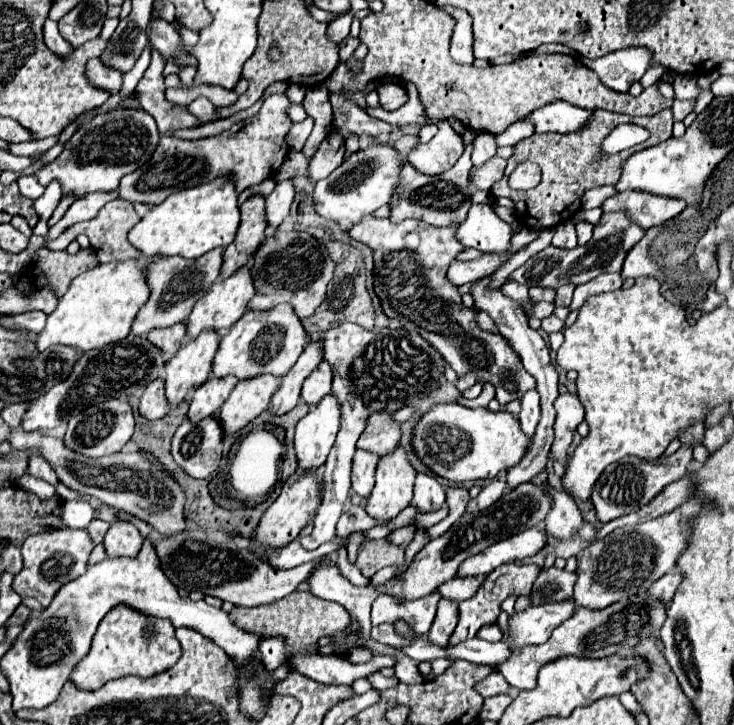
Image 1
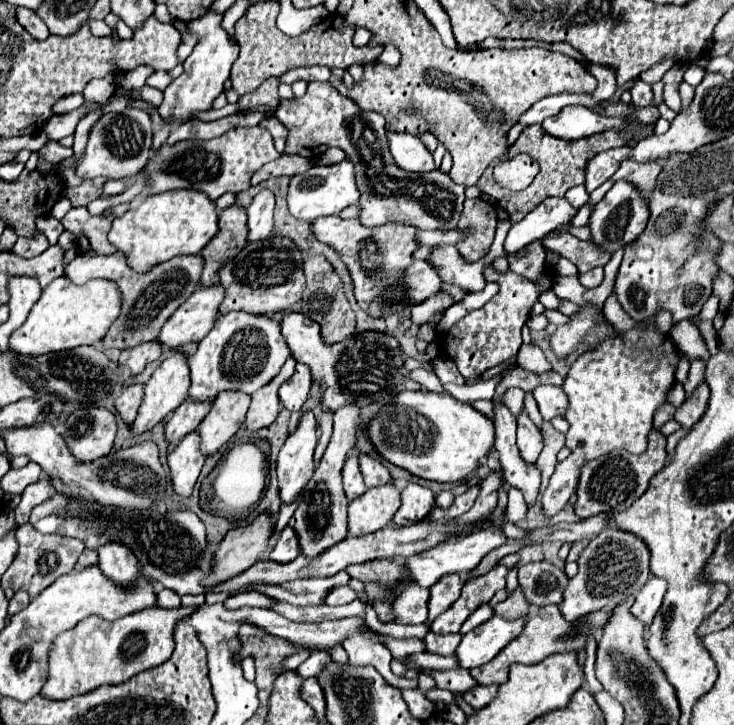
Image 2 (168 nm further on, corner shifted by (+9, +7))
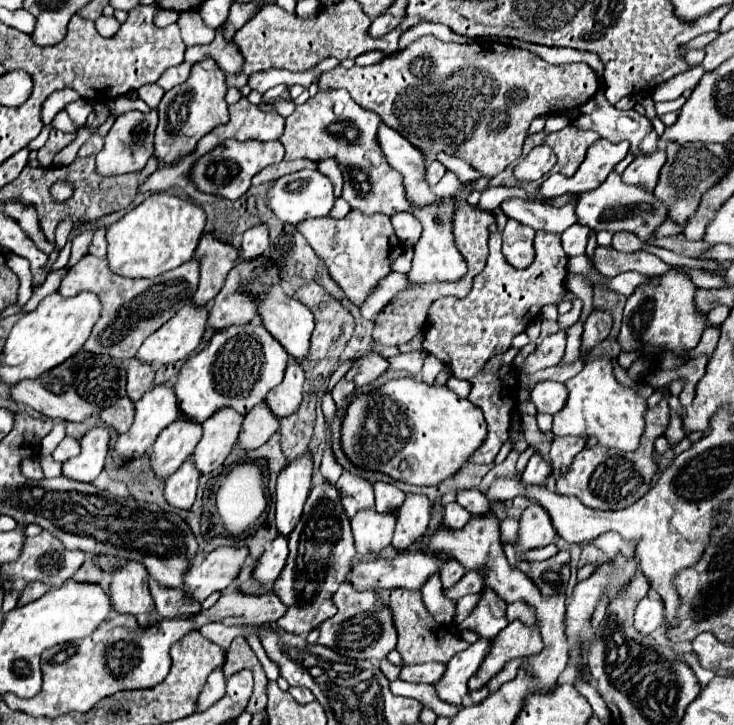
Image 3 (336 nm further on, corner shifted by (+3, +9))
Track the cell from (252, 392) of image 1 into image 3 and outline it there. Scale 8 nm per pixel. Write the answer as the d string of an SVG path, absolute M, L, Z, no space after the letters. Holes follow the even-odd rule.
M216 411L210 419L202 423L202 441L196 445L192 459L200 475L206 475L220 467L228 453L232 451L238 431L242 425L242 415L236 411Z

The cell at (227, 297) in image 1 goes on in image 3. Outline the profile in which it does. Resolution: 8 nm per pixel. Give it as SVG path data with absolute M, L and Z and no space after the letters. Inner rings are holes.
M186 305L170 323L154 331L136 353L136 359L150 365L168 365L186 359L202 341L206 331L206 307Z

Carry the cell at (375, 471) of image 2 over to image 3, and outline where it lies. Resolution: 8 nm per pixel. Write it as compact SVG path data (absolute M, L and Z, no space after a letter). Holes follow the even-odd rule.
M374 483L374 493L376 493L376 507L374 509L378 513L396 511L396 509L402 507L402 503L406 499L406 495L390 483Z

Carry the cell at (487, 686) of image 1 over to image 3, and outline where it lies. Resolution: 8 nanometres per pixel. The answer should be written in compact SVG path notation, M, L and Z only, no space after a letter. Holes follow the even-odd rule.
M420 663L420 665L406 665L400 671L400 679L408 683L434 683L434 679L442 677L446 667L442 663Z

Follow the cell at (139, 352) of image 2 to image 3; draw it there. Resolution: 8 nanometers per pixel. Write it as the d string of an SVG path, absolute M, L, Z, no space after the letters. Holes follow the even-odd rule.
M136 359L128 361L128 385L126 385L126 393L130 397L130 401L138 401L150 387L154 381L154 369L146 367L146 363L138 363Z

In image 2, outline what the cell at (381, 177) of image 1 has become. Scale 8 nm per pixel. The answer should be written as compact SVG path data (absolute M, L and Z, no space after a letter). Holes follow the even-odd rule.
M348 157L336 165L314 165L306 173L294 175L288 189L290 213L308 223L316 221L318 217L340 215L342 209L358 203L358 199L360 199L360 191L356 187L356 165Z

